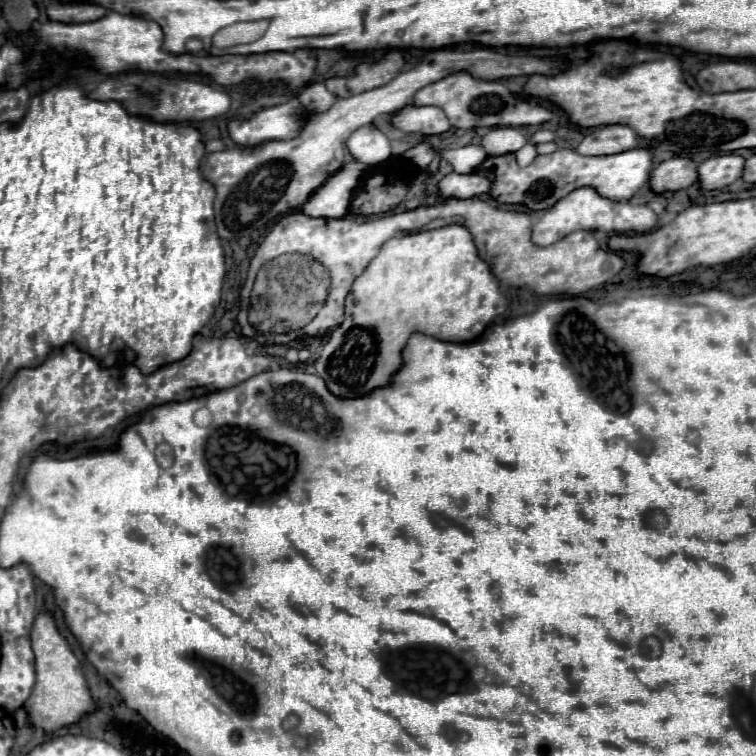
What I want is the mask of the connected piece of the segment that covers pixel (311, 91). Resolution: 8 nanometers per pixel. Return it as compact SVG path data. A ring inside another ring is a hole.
M315 82L315 84L309 84L309 86L303 88L303 92L299 94L299 100L313 114L321 114L323 110L331 108L337 98L325 88L325 84Z

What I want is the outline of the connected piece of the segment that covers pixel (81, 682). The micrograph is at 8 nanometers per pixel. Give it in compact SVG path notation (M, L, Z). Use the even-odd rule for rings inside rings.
M39 612L33 630L31 630L31 644L35 652L35 666L37 666L37 682L33 688L31 698L23 704L29 724L33 728L43 728L47 734L57 732L63 726L75 724L81 720L81 716L95 710L95 702L91 698L87 680L83 676L83 670L79 666L79 660L75 658L69 642L59 634L53 614L51 612Z

